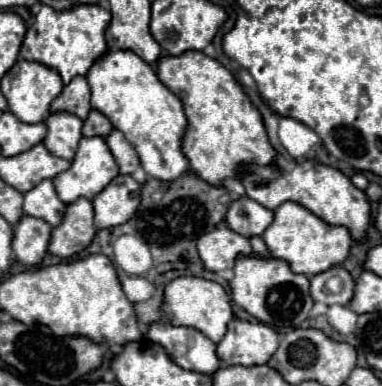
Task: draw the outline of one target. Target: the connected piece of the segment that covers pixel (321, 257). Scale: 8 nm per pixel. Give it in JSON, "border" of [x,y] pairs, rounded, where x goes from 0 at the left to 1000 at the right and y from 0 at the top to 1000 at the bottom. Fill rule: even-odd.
{"border":[[[746,523],[720,544],[720,570],[688,601],[688,622],[715,663],[757,674],[767,705],[798,715],[825,715],[830,705],[851,705],[851,694],[893,684],[914,663],[924,632],[924,617],[903,585],[856,580],[777,523]]]}

